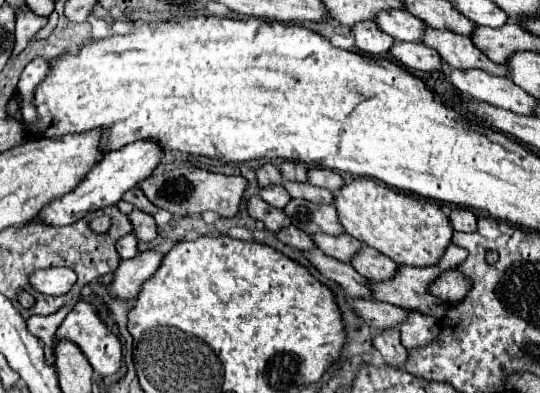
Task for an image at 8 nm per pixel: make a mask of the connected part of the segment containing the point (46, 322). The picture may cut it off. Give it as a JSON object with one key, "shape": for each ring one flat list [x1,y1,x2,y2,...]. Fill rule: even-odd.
{"shape":[[62,307,58,313,54,313,54,315,48,315,48,317,32,317,32,325,28,325,30,327,30,333,32,335,36,335,38,339,44,339,44,355,45,357,54,363,54,333,56,333,56,329,62,325,62,321,64,321,64,317,68,315,68,311,70,311,72,307]]}

